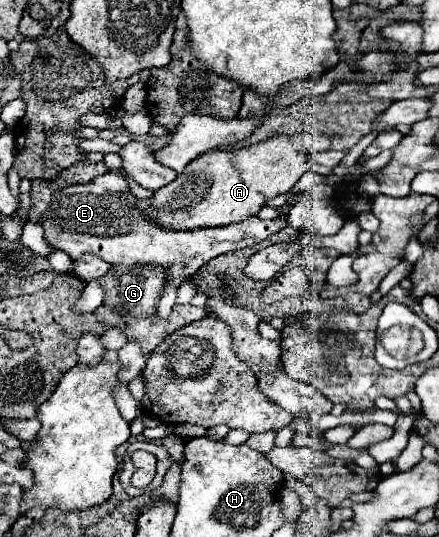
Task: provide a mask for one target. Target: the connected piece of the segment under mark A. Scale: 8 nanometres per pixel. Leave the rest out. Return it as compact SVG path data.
M303 133L303 135L275 135L257 145L231 149L231 151L225 149L207 151L197 159L193 159L185 167L183 175L179 175L173 183L155 191L155 195L151 197L151 209L145 215L153 219L157 225L177 231L191 231L199 227L221 227L241 221L245 217L257 215L257 211L263 207L267 199L277 197L281 193L289 193L295 187L295 183L301 179L301 175L311 169L311 155L315 151L327 151L327 149L331 149L329 135L325 137L323 133L319 135Z

